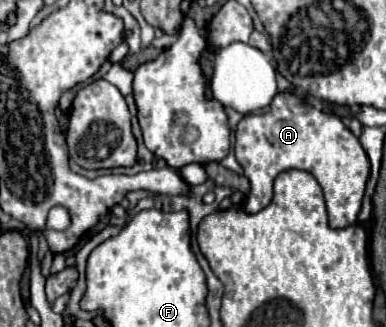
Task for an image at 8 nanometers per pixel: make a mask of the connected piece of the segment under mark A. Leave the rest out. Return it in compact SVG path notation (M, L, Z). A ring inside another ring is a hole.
M278 93L268 113L242 117L236 129L234 151L244 175L250 179L250 193L242 207L246 213L258 213L272 201L272 185L278 173L304 169L322 185L330 227L348 227L358 221L366 181L370 177L370 159L358 137L354 137L340 117L304 105L292 93Z

